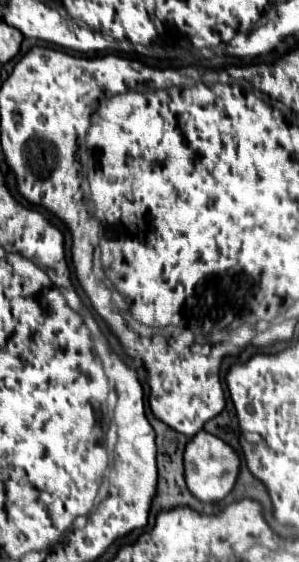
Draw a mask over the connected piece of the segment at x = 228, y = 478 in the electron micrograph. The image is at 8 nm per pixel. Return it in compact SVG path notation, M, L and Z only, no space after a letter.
M201 430L187 442L183 454L183 466L185 466L187 490L203 504L215 504L221 502L231 492L239 472L239 456L223 440Z

